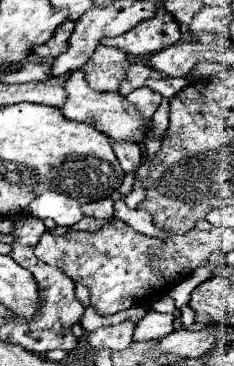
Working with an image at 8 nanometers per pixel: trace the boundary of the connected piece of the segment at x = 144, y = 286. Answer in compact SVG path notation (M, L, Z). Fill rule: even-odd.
M112 220L94 234L68 232L52 236L46 232L34 248L34 254L38 260L60 268L74 282L84 284L90 290L92 308L100 316L110 316L134 304L146 304L150 298L162 296L162 290L170 290L184 276L202 266L208 252L202 252L200 244L202 234L198 230L190 230L184 236L170 234L166 240L160 240L132 230L122 220Z

